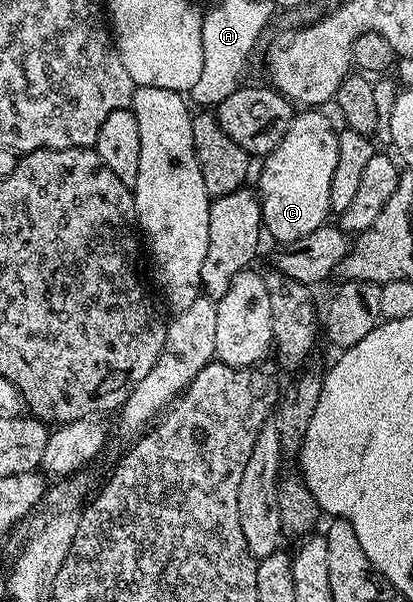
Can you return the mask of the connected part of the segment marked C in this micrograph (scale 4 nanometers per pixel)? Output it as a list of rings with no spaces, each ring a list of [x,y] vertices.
[[[302,108],[293,115],[283,138],[273,151],[265,155],[262,175],[258,178],[256,194],[262,207],[262,225],[267,235],[275,238],[275,243],[300,240],[300,236],[308,236],[308,232],[316,232],[316,228],[327,225],[331,217],[328,188],[332,186],[332,172],[336,172],[336,152],[338,151],[338,130],[322,115],[318,108]]]

